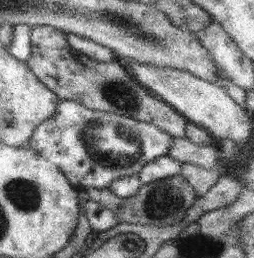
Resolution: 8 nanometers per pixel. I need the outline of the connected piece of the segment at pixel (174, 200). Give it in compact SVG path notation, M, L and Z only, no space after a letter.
M181 174L143 184L135 195L128 198L119 197L108 188L84 188L82 191L87 193L89 200L97 201L97 203L109 208L109 211L113 211L115 217L119 219L119 224L129 223L157 227L168 227L180 223L181 218L187 214L187 209L191 208L193 202L197 200L195 189L185 181Z

